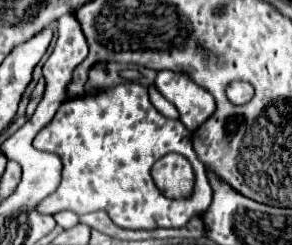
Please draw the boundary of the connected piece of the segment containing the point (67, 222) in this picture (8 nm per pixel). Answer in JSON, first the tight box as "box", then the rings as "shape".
{"box":[53,211,79,229],"shape":[[[62,211],[53,216],[57,225],[64,229],[72,228],[79,223],[78,216],[71,211]]]}

